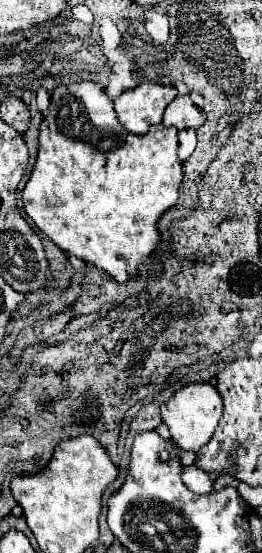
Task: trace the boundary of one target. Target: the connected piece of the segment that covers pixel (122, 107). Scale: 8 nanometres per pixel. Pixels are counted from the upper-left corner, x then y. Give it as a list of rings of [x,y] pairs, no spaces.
[[[141,82],[113,100],[119,124],[131,134],[147,134],[149,126],[161,124],[163,110],[175,96],[175,88]]]

